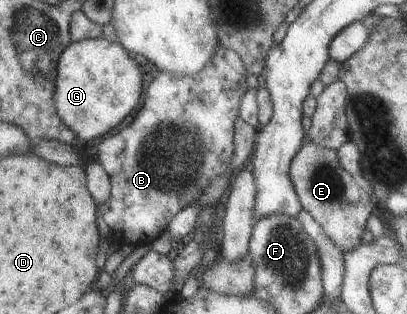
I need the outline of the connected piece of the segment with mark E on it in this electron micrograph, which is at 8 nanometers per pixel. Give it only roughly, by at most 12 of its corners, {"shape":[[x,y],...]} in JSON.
{"shape":[[306,140],[289,177],[303,210],[344,254],[374,198],[337,150]]}

